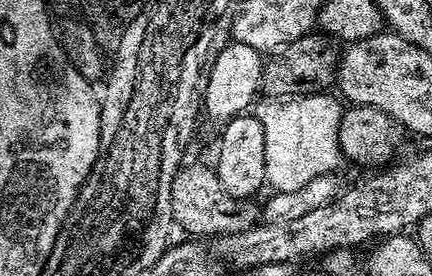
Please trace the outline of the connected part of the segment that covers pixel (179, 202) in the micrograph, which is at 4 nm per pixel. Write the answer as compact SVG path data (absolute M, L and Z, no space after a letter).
M185 165L177 170L171 185L171 209L174 224L182 227L189 237L233 236L254 226L259 219L258 204L253 199L240 199L227 194L223 185L219 185L219 177L212 166Z

